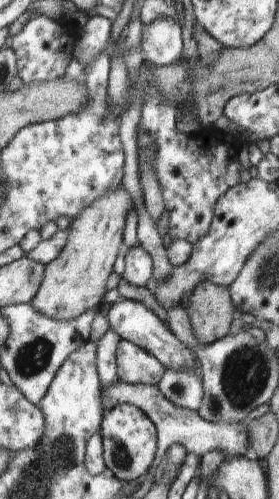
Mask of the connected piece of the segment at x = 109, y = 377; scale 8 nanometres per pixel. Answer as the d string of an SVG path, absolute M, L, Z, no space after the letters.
M111 328L96 341L96 368L103 388L119 379L116 372L116 349L120 341L120 337Z

